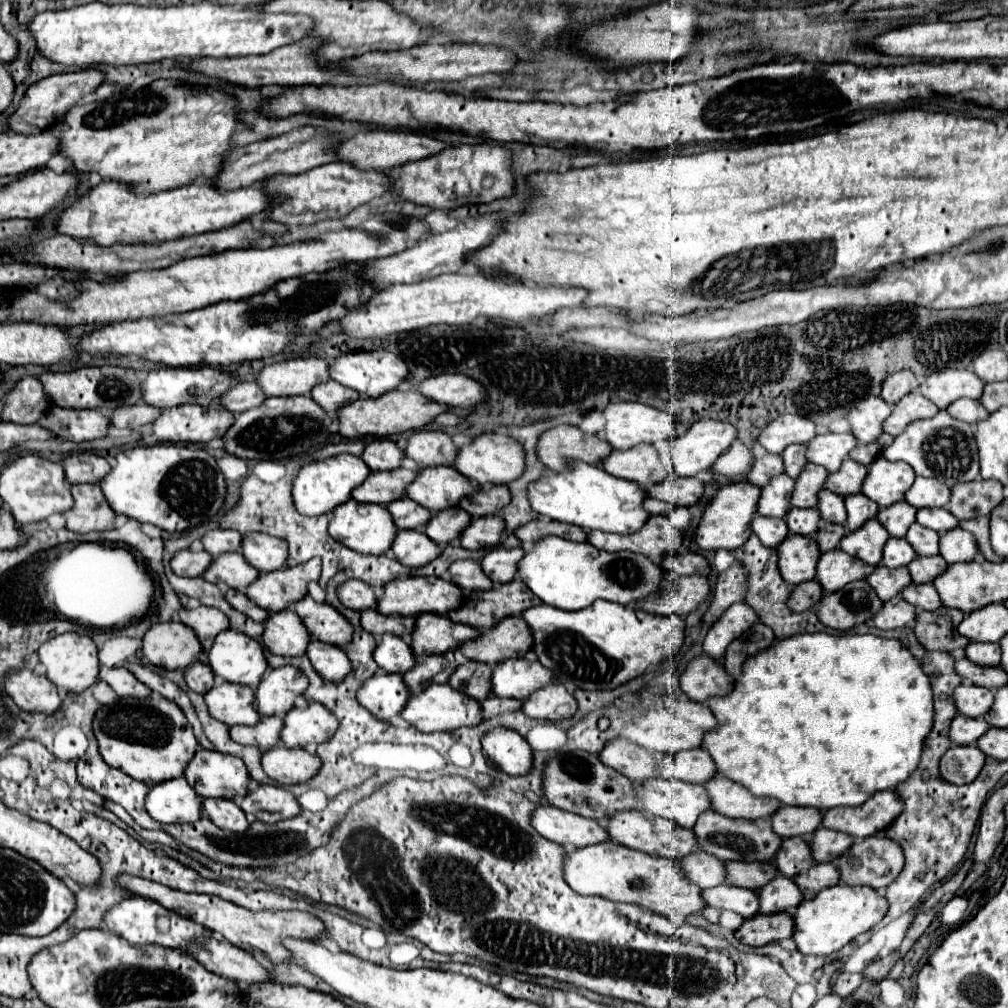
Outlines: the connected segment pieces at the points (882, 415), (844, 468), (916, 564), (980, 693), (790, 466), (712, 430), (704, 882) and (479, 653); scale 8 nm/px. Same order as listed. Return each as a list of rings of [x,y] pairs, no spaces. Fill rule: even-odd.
[[[867,396],[847,412],[851,434],[859,444],[869,444],[881,434],[881,422],[889,416],[889,410],[891,406],[881,396]]]
[[[847,458],[837,472],[829,474],[829,478],[825,480],[825,488],[839,496],[857,494],[861,492],[861,482],[865,480],[865,474],[867,474],[867,468],[863,464],[857,464]]]
[[[919,556],[915,558],[907,568],[909,574],[913,578],[913,582],[931,582],[937,574],[941,574],[941,570],[945,570],[947,562],[941,556]]]
[[[959,684],[953,690],[953,704],[959,714],[975,718],[985,714],[993,702],[993,692],[989,688],[973,686],[973,684]]]
[[[787,446],[781,452],[783,458],[783,466],[785,466],[785,474],[791,478],[797,478],[797,474],[801,474],[803,466],[805,466],[805,446]]]
[[[699,420],[671,442],[671,462],[677,476],[695,476],[709,470],[715,458],[731,446],[737,430],[727,422]]]
[[[701,852],[689,854],[679,860],[683,874],[699,888],[711,888],[725,882],[725,866],[721,860]]]
[[[507,616],[491,630],[483,630],[477,638],[459,644],[463,656],[485,664],[501,662],[501,658],[521,658],[529,648],[529,626],[521,616]]]

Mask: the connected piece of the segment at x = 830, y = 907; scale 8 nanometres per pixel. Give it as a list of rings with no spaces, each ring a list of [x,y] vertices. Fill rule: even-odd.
[[[837,884],[831,888],[823,888],[815,898],[803,900],[795,914],[795,930],[793,940],[801,954],[833,954],[841,950],[855,936],[871,930],[887,910],[887,902],[869,886],[845,886]]]

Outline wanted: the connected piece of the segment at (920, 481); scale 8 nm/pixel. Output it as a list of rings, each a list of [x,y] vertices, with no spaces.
[[[917,476],[913,486],[905,492],[905,502],[915,508],[933,508],[945,506],[949,502],[949,488],[935,478]]]

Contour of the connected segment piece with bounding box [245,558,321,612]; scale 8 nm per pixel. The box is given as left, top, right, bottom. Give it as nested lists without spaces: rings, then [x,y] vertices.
[[[311,558],[305,564],[259,574],[259,578],[247,586],[245,594],[257,606],[269,612],[277,612],[283,610],[287,604],[301,600],[307,592],[307,582],[317,580],[319,574],[321,558]]]

